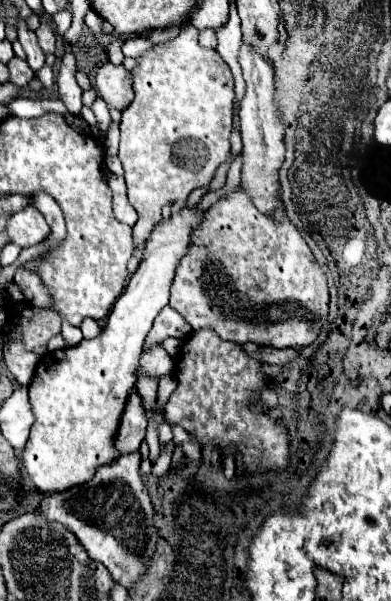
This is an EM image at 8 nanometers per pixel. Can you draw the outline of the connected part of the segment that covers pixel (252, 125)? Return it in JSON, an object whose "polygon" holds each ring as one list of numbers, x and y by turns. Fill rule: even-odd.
{"polygon":[[242,42,238,52,238,62,242,66,246,94,240,102,240,134,244,142,242,150,242,186,250,194,252,202,258,206,260,212,270,214,274,206,278,206,280,198,280,184,278,184,278,168,284,162,284,126,278,120,278,110,274,106,274,70,254,46]]}

